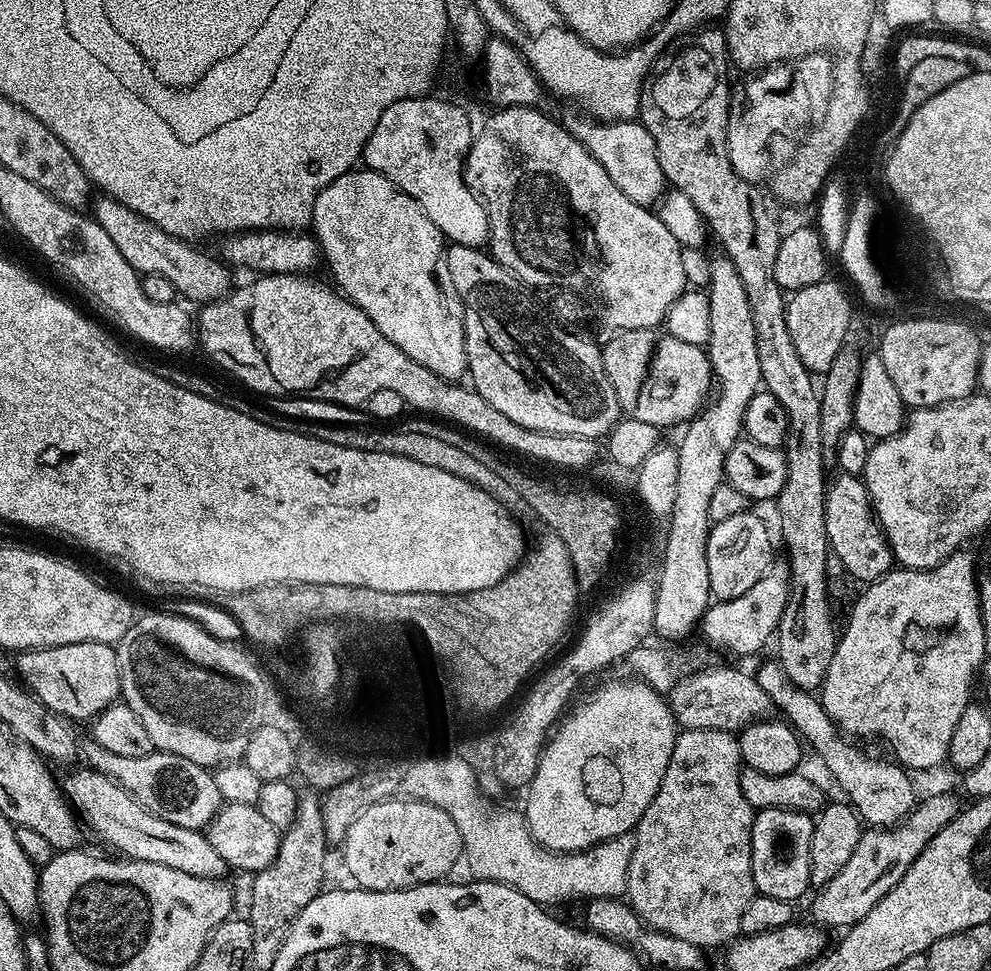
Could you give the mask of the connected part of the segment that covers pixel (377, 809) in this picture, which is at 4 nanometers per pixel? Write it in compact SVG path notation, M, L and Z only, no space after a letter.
M411 798L383 800L358 814L354 822L350 822L350 830L346 830L342 841L344 848L344 868L353 876L355 883L369 892L385 892L386 890L402 890L413 888L419 884L435 884L443 881L452 872L456 863L461 863L464 856L462 834L458 834L458 826L454 826L454 818L433 804Z

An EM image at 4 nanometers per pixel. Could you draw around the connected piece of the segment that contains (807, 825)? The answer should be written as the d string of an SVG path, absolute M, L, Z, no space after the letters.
M762 808L755 813L752 832L753 886L761 896L789 902L810 888L810 838L813 817L807 812Z

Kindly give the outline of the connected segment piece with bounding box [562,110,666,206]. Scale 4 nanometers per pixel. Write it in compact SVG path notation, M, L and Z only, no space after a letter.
M580 110L572 112L562 116L564 127L586 146L586 150L590 150L590 154L604 167L606 174L610 174L614 186L618 186L618 190L622 190L622 194L626 194L630 202L655 205L666 191L666 181L658 162L654 138L650 138L650 130L646 130L646 126L636 120L619 120L609 124Z

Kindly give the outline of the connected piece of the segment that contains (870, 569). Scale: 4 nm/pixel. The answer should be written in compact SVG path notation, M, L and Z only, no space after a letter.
M845 472L829 479L824 493L824 509L826 510L826 538L831 555L853 576L867 586L874 580L881 580L894 567L892 547L876 520L872 510L872 499L863 479Z

